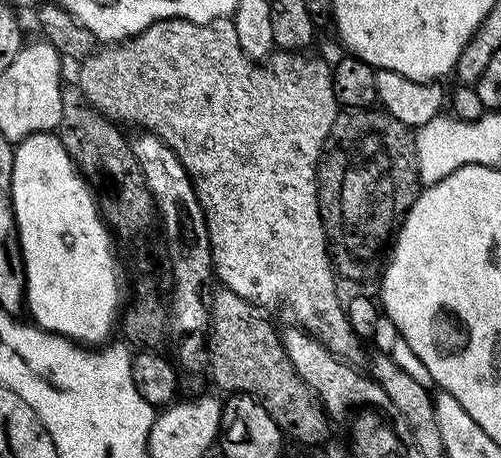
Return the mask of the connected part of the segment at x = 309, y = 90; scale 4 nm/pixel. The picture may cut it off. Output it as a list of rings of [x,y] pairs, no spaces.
[[[231,17],[219,18],[213,22],[191,22],[185,18],[163,18],[161,22],[150,24],[141,34],[133,38],[125,38],[123,42],[104,44],[95,54],[83,59],[80,63],[78,81],[86,100],[99,113],[117,124],[136,126],[141,131],[158,136],[182,160],[186,172],[196,185],[196,194],[200,197],[200,206],[204,210],[204,219],[208,221],[208,239],[212,245],[212,269],[215,277],[220,277],[219,285],[236,293],[244,301],[257,308],[265,306],[268,310],[276,310],[281,306],[289,314],[291,321],[300,329],[314,336],[331,354],[343,358],[349,364],[359,363],[361,339],[350,328],[350,320],[345,303],[340,302],[340,290],[336,287],[338,275],[332,264],[332,256],[328,252],[328,237],[320,215],[320,196],[318,189],[318,167],[325,153],[324,145],[329,145],[332,137],[332,125],[338,113],[334,88],[332,87],[332,66],[322,59],[315,58],[312,52],[286,50],[276,52],[267,59],[266,64],[257,64],[242,52],[238,42],[235,21]]]

